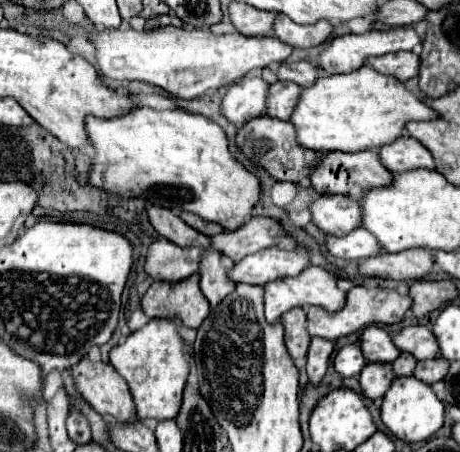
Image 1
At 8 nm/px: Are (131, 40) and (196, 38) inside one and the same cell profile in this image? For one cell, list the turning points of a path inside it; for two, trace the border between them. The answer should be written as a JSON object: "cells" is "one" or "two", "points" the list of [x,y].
{"cells":"one","points":[[194,44]]}

